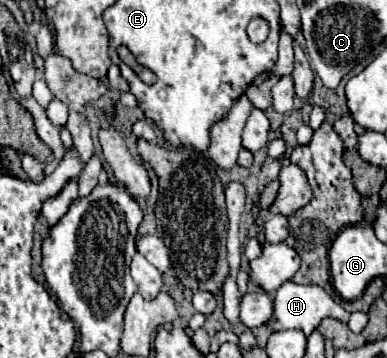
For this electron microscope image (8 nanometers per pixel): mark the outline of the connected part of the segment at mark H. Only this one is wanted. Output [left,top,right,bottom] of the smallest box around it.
[266,281,350,335]

